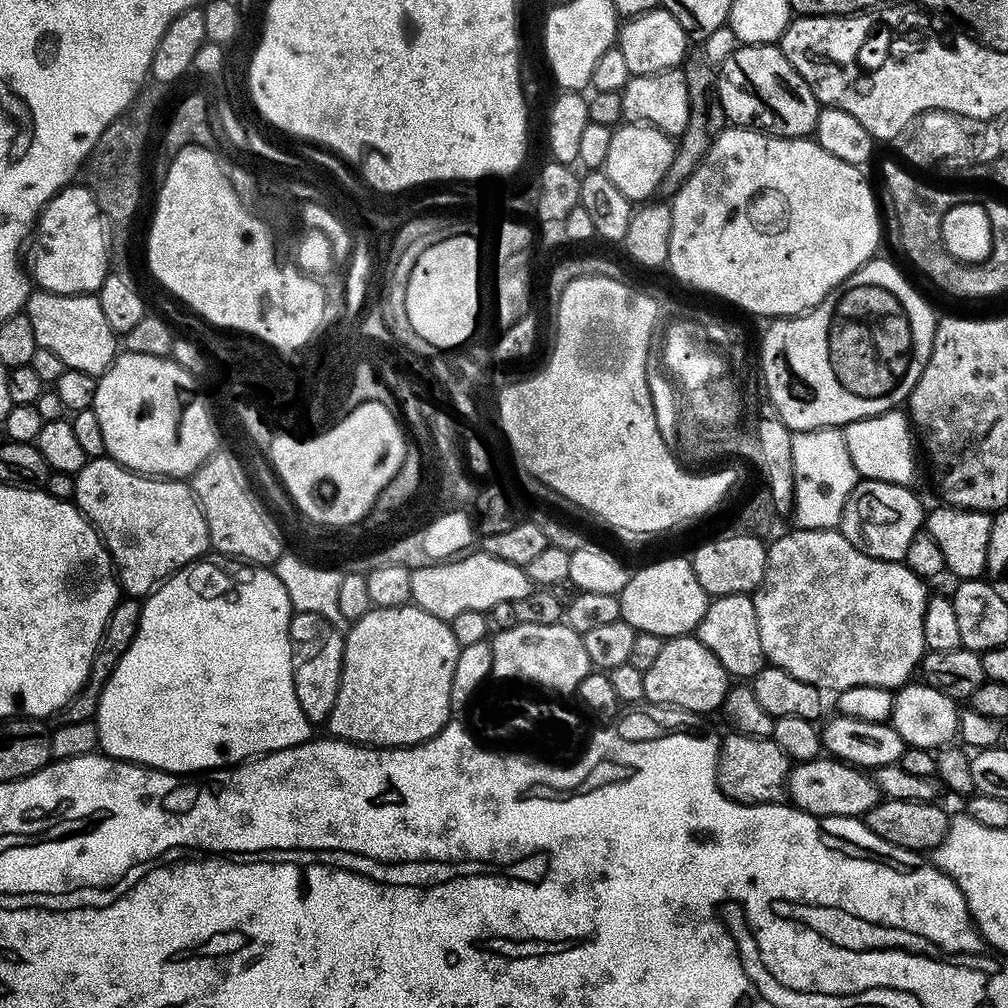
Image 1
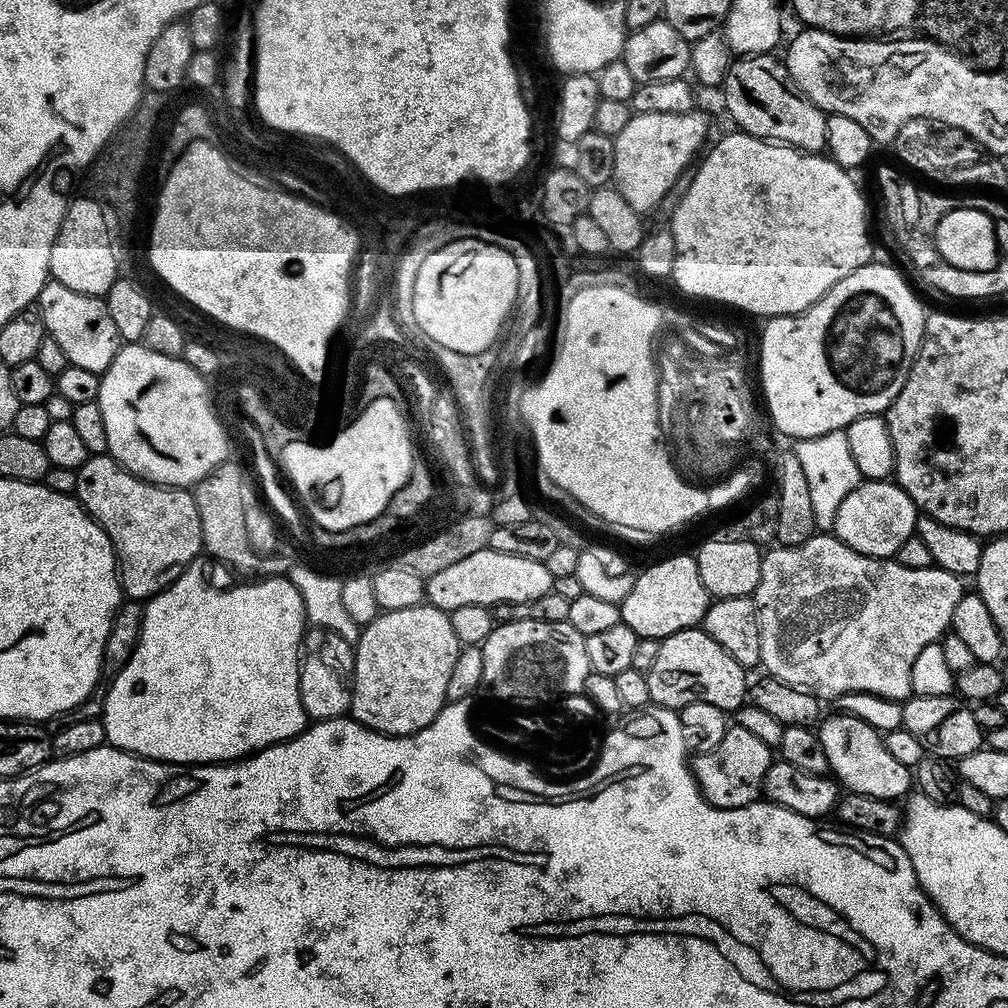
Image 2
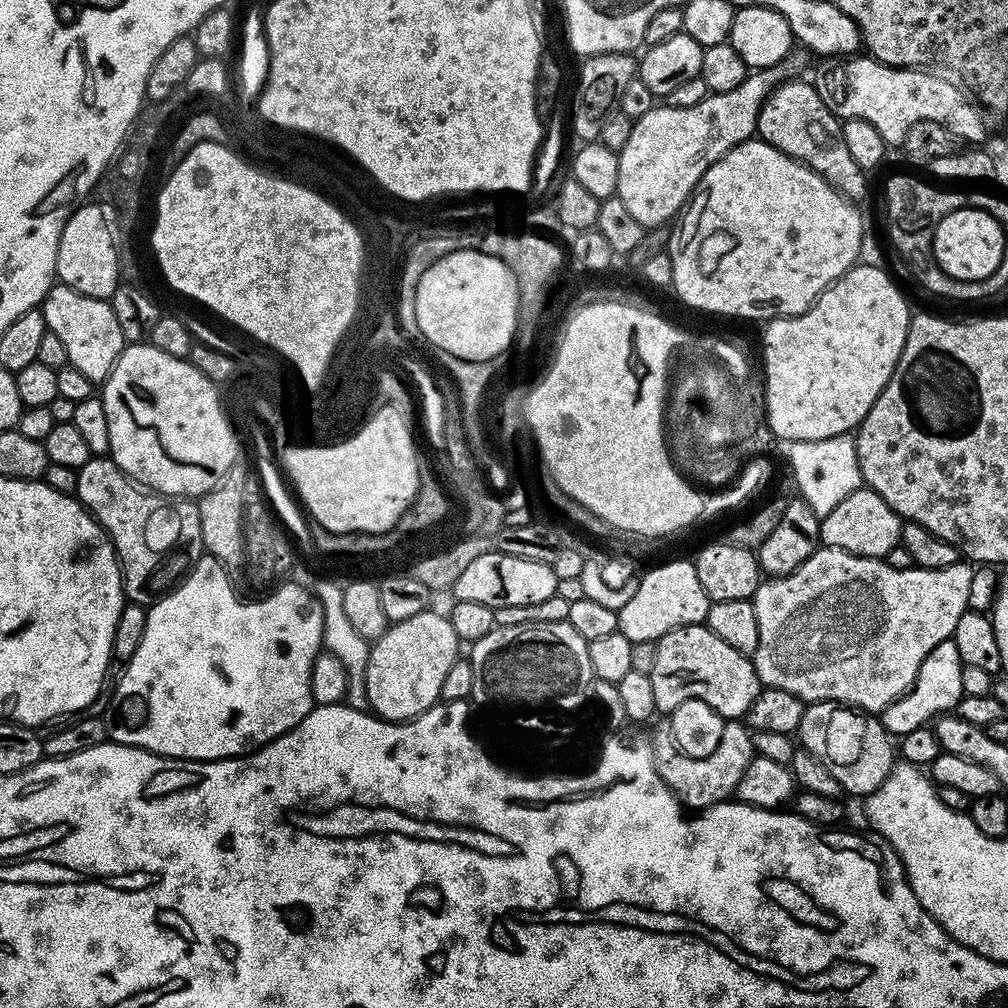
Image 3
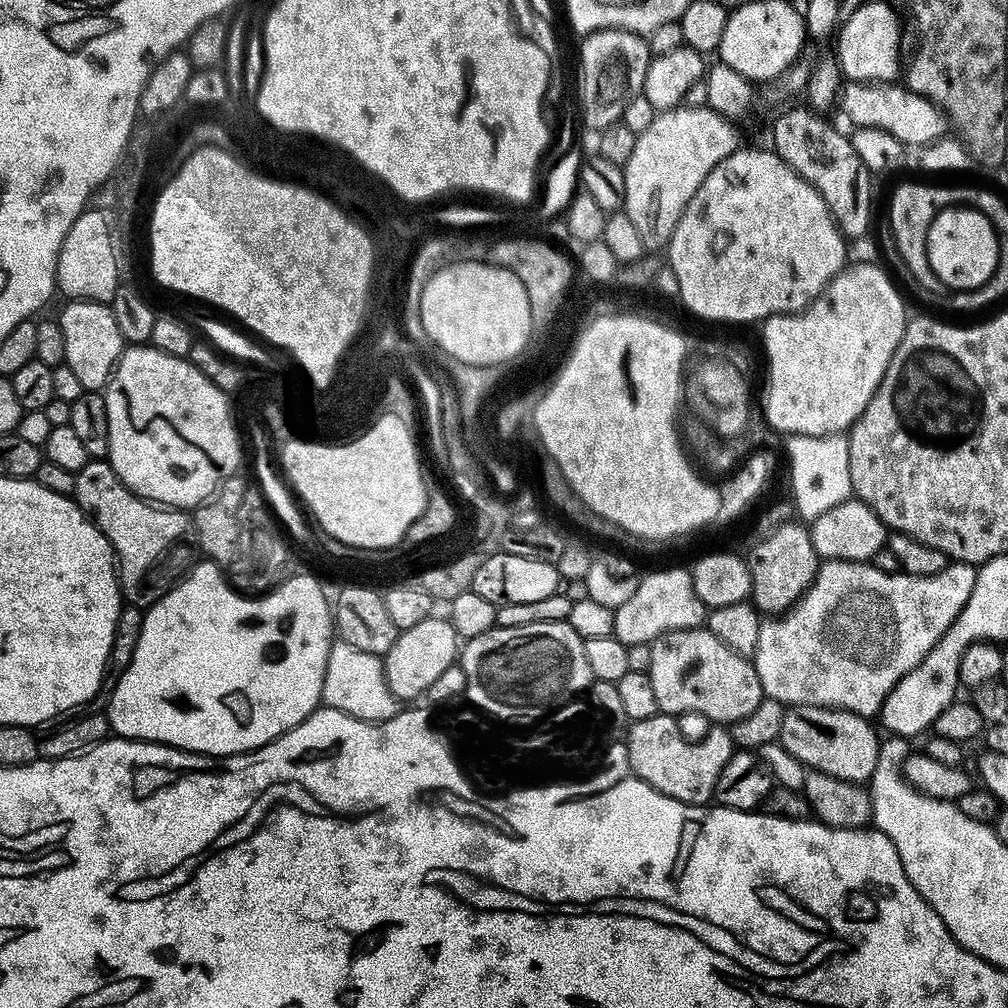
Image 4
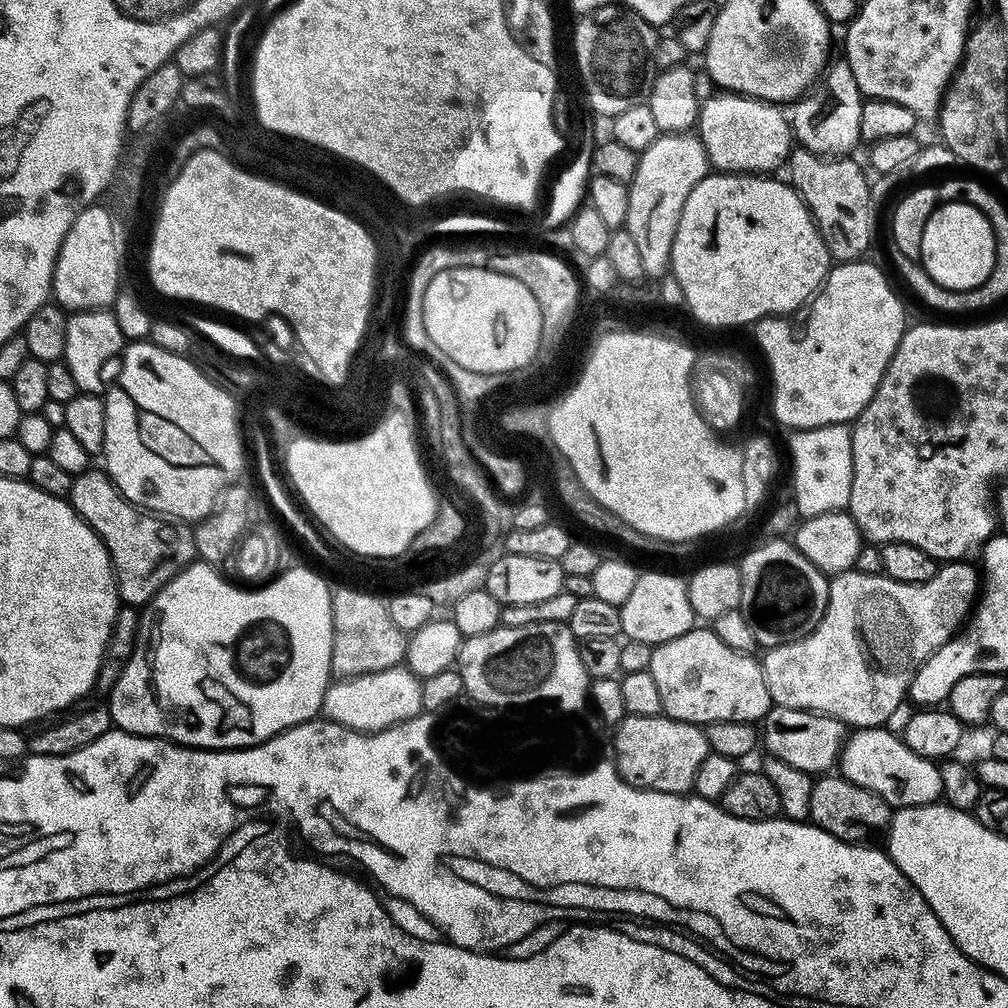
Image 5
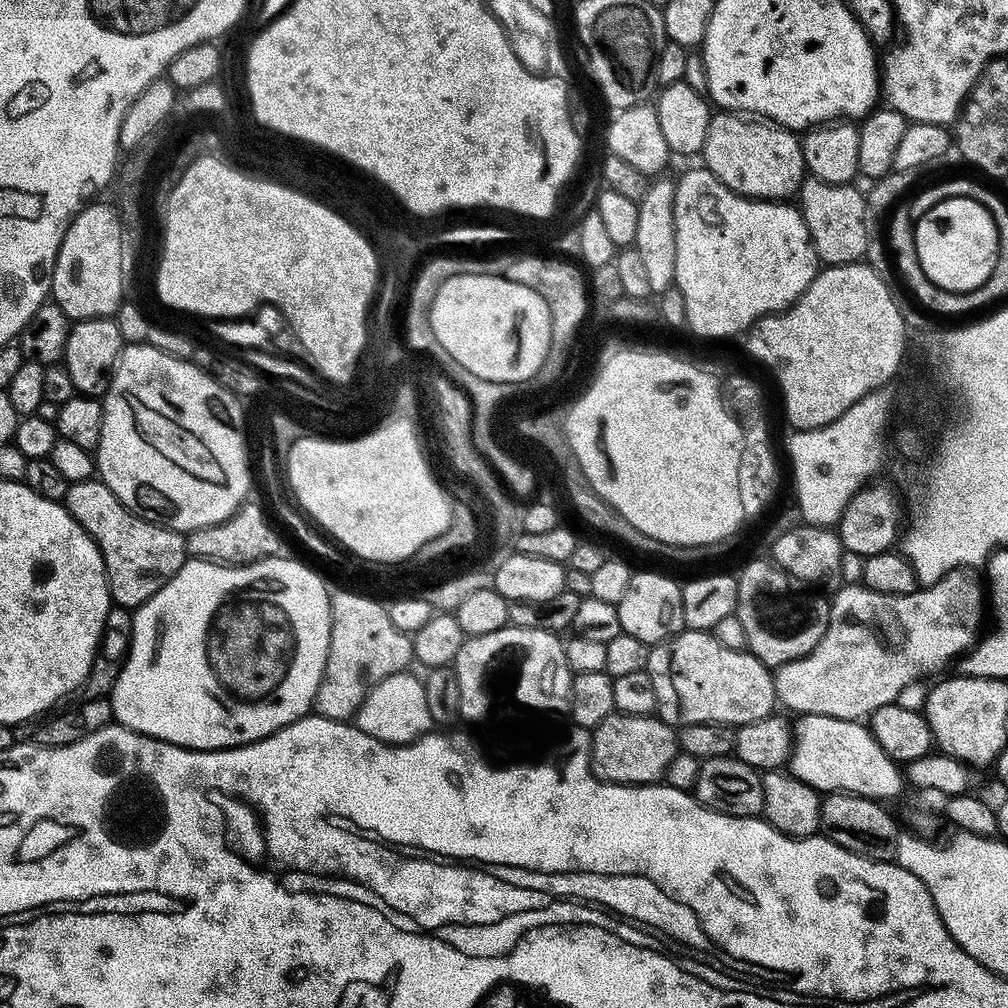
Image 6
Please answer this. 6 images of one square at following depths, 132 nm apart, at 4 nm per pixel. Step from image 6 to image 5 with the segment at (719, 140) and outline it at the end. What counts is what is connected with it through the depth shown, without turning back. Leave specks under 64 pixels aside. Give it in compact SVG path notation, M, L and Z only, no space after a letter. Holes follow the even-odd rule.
M717 91L716 95L700 105L698 135L708 154L709 165L721 172L750 172L753 174L772 174L776 167L783 165L792 153L794 139L789 117L782 113L781 105L771 104L769 100L755 100L752 96L741 96L738 92Z

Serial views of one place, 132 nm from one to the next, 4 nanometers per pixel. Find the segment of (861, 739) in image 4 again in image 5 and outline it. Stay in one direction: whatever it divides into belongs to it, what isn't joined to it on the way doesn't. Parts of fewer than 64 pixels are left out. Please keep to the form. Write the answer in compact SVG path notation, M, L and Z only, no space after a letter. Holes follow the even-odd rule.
M769 708L762 721L762 744L768 747L769 757L790 762L798 770L824 774L837 763L840 749L844 747L846 726L833 716L821 716L818 712L804 712L801 708Z

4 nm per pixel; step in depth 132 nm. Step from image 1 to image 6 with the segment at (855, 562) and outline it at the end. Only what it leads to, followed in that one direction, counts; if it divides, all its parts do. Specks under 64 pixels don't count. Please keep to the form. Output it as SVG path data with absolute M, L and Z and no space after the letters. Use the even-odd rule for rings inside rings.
M975 567L950 570L938 582L910 594L895 596L864 587L863 583L841 587L831 597L830 622L826 634L802 658L775 669L776 698L795 714L829 716L859 721L874 710L895 704L915 680L944 668L977 643L980 619L986 616L986 584Z

